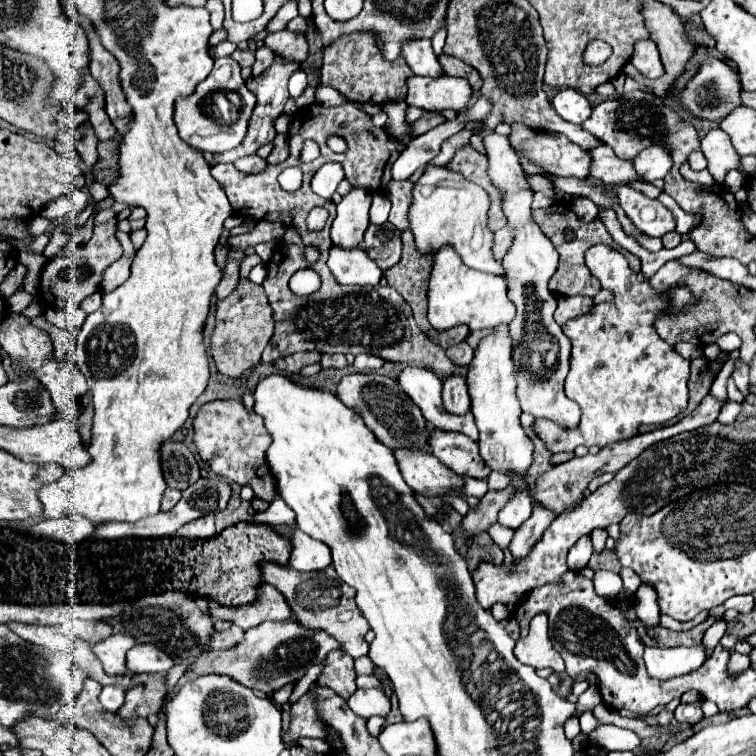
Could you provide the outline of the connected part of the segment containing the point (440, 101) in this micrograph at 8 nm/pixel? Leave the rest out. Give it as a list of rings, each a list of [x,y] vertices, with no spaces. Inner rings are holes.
[[[410,76],[408,78],[408,96],[406,102],[416,108],[424,108],[430,112],[438,110],[462,110],[468,104],[472,88],[466,78],[456,76]]]

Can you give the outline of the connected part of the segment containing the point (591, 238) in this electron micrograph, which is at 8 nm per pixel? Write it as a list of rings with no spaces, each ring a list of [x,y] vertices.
[[[552,204],[546,210],[534,210],[534,220],[538,222],[540,230],[550,238],[550,242],[554,244],[554,248],[560,254],[560,268],[554,272],[552,282],[550,282],[550,290],[554,294],[562,294],[562,296],[596,296],[600,290],[600,282],[590,274],[590,270],[584,264],[584,252],[596,244],[606,244],[616,248],[618,252],[622,252],[626,256],[626,260],[632,266],[632,272],[638,272],[638,258],[632,256],[630,252],[626,252],[622,246],[618,246],[612,236],[608,236],[608,230],[604,228],[604,224],[600,224],[598,220],[594,222],[584,222],[582,218],[576,216],[576,212],[572,210],[570,204]]]

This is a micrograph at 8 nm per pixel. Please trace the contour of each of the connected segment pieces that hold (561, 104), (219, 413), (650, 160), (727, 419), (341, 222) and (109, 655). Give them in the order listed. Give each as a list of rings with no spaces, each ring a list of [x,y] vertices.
[[[564,88],[560,90],[554,98],[552,98],[552,108],[556,110],[556,114],[560,118],[564,118],[566,122],[572,124],[582,124],[586,116],[582,116],[584,112],[590,112],[592,104],[588,102],[588,98],[584,94],[580,94],[578,90],[572,88]]]
[[[240,400],[206,402],[194,418],[192,444],[196,446],[200,458],[204,458],[204,462],[212,468],[212,472],[236,484],[250,484],[258,498],[272,502],[276,488],[272,484],[268,464],[264,464],[264,452],[270,444],[270,436],[264,428],[264,422],[254,416],[254,412],[248,414]]]
[[[660,146],[646,148],[634,158],[634,170],[644,182],[654,182],[658,178],[664,178],[670,166],[672,166],[670,154],[666,152],[666,148]]]
[[[728,400],[728,402],[722,406],[720,414],[718,414],[718,422],[722,422],[722,424],[732,424],[732,422],[736,420],[738,412],[740,412],[740,404]]]
[[[352,188],[338,204],[338,216],[332,224],[332,230],[330,230],[330,238],[336,246],[342,246],[342,248],[354,248],[354,246],[360,246],[362,244],[362,236],[364,236],[364,230],[368,228],[368,210],[370,210],[370,204],[372,204],[372,190],[370,188]]]
[[[112,634],[106,640],[92,644],[92,652],[98,656],[98,660],[104,666],[106,674],[126,674],[124,656],[128,648],[134,646],[134,640],[126,634]]]

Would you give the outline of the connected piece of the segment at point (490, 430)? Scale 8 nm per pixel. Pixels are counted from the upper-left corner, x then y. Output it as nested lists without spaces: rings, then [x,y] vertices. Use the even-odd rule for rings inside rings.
[[[500,326],[492,336],[486,336],[476,352],[474,360],[470,364],[470,374],[467,375],[468,391],[471,398],[471,412],[476,418],[476,426],[480,430],[478,446],[480,446],[480,456],[492,470],[500,472],[512,472],[510,484],[516,486],[512,498],[506,502],[506,506],[498,512],[498,524],[506,528],[520,528],[530,514],[532,514],[532,500],[528,494],[528,468],[532,464],[532,454],[534,454],[534,444],[526,436],[522,424],[520,424],[520,404],[516,400],[516,368],[512,364],[512,338],[508,334],[506,326]]]

